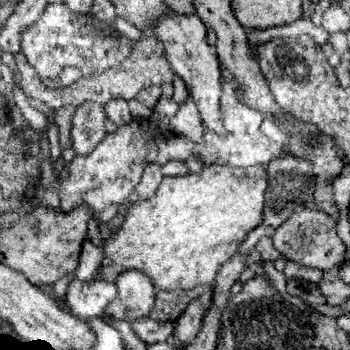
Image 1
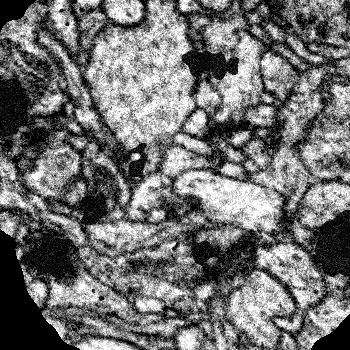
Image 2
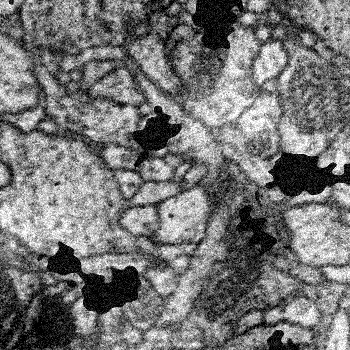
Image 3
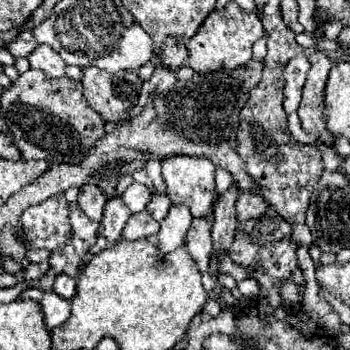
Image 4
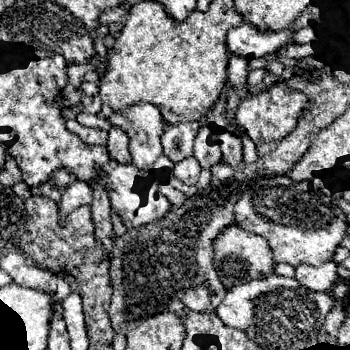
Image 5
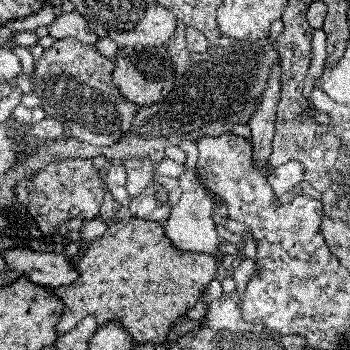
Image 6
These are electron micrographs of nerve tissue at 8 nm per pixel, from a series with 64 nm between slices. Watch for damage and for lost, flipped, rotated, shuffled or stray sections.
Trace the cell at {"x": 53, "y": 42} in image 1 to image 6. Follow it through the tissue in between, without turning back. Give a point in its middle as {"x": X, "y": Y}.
{"x": 75, "y": 82}

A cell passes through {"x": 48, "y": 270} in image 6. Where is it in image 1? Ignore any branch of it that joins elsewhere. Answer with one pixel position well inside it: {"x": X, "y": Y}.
{"x": 91, "y": 258}

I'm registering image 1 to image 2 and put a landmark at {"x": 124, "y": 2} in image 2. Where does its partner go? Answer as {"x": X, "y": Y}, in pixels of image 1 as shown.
{"x": 131, "y": 299}

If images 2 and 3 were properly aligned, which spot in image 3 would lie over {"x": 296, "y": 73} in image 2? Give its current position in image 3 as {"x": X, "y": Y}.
{"x": 142, "y": 72}

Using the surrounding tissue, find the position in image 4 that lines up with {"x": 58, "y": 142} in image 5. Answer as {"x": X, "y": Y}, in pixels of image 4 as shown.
{"x": 255, "y": 264}

